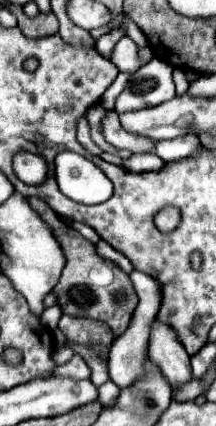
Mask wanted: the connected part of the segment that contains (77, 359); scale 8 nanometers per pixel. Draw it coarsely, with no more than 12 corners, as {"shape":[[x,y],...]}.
{"shape":[[80,355],[62,366],[57,366],[55,376],[89,378],[87,364]]}

